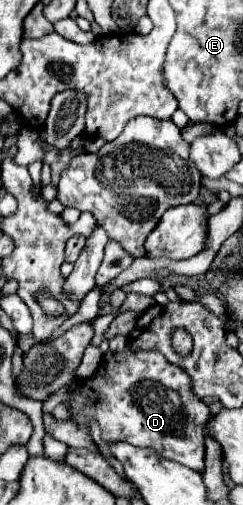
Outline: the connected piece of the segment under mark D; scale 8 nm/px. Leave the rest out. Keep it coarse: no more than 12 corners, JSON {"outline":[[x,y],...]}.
{"outline":[[157,351],[113,353],[67,409],[103,441],[205,469],[209,407]]}

